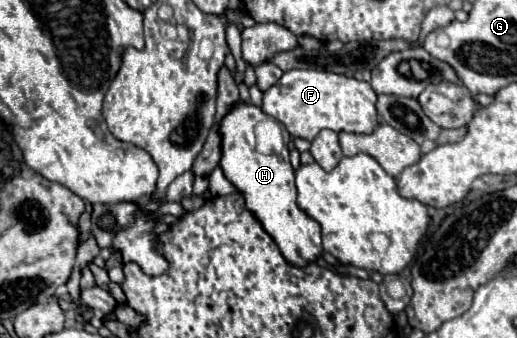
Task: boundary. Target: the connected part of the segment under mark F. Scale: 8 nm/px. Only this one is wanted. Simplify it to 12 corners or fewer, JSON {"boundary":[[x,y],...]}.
{"boundary":[[292,69],[262,111],[292,137],[372,133],[370,83]]}

